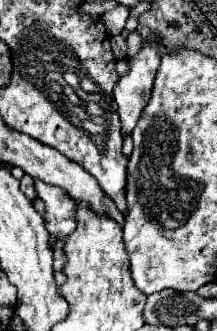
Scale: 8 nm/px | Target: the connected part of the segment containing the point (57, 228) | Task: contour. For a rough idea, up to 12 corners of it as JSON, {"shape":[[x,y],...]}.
{"shape":[[35,179],[47,231],[57,237],[53,269],[67,263],[65,237],[77,229],[77,203]]}

